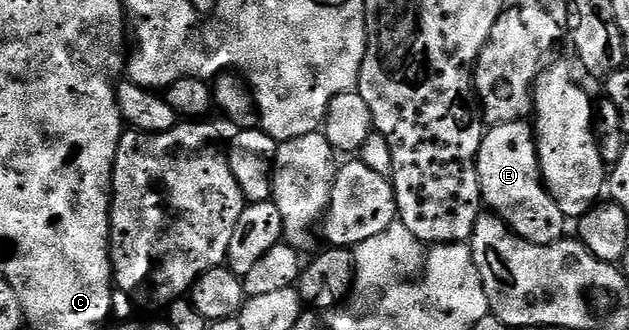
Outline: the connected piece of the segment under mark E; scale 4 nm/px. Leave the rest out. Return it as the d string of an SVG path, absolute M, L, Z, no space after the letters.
M529 121L492 126L483 133L478 153L478 179L483 203L524 240L547 246L560 241L567 233L567 216L560 212L556 200L552 200L542 181L538 140Z

